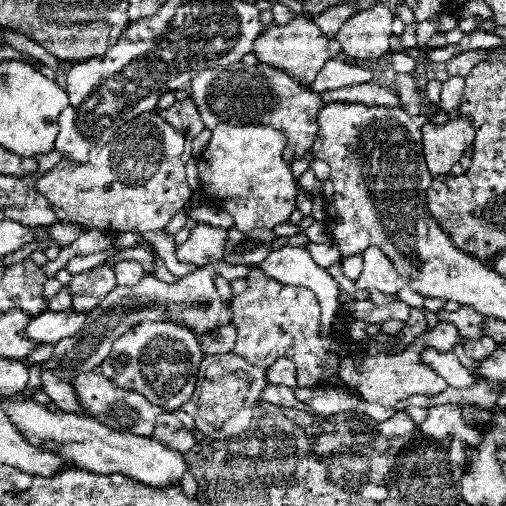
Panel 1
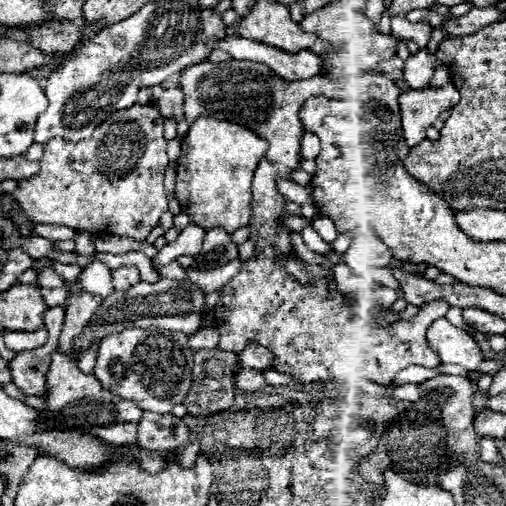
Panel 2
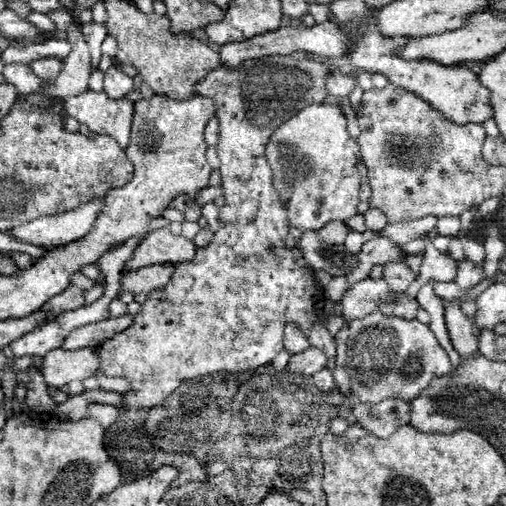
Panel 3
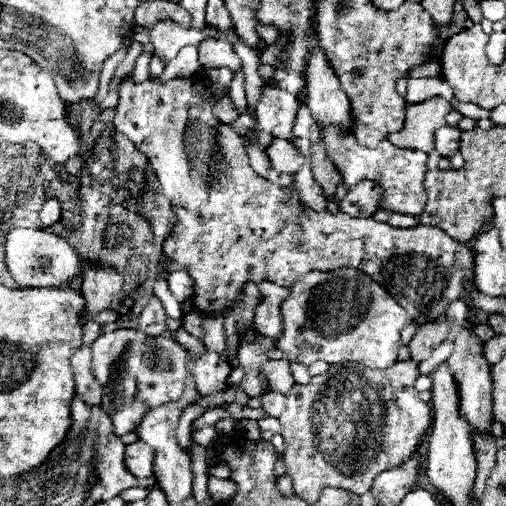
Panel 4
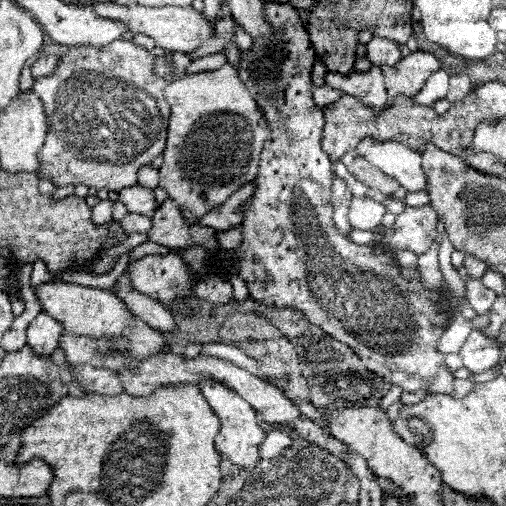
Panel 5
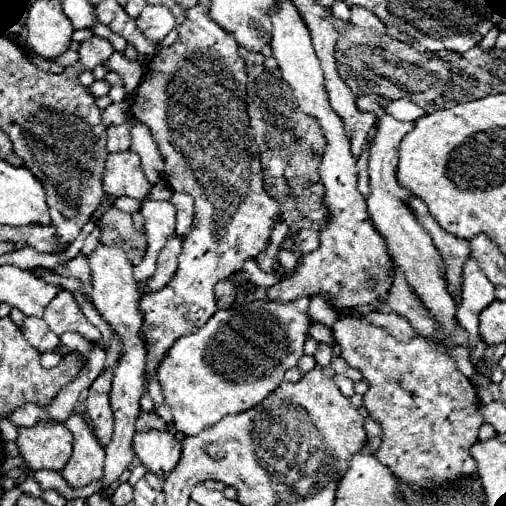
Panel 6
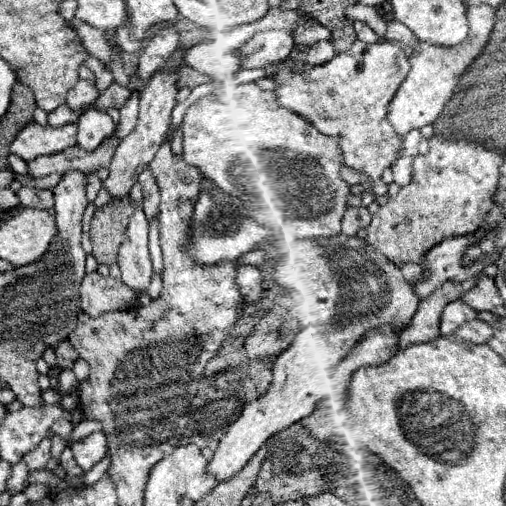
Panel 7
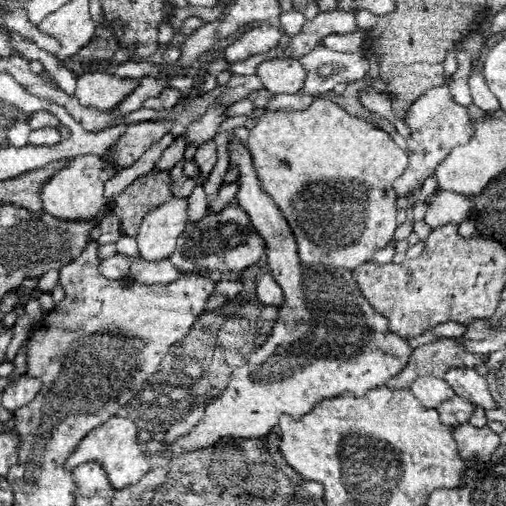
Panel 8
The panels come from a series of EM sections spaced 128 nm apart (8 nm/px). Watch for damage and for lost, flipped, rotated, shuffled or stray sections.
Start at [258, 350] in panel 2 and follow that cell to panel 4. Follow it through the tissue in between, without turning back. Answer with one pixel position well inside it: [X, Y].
[182, 285]

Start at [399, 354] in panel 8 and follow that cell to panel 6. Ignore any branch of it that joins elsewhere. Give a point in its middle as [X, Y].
[351, 266]

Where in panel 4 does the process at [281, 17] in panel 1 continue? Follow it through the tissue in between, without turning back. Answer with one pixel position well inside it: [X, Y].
[499, 324]

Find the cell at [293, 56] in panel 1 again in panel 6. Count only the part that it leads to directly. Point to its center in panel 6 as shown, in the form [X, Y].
[86, 462]

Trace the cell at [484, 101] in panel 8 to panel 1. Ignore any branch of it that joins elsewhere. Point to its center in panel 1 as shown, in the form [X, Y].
[204, 25]

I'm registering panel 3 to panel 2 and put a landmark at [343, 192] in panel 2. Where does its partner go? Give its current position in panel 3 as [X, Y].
[186, 190]

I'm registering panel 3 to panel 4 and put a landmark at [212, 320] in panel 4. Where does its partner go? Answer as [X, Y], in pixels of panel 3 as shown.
[329, 293]

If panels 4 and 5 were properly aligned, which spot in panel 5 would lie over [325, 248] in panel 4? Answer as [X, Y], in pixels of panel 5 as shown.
[280, 163]

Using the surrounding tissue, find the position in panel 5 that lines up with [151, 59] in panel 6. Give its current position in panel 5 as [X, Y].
[462, 326]

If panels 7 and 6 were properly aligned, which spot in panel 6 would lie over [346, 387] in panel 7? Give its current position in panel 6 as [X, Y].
[385, 169]

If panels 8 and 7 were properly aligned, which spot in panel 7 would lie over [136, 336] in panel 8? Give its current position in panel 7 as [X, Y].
[163, 365]

